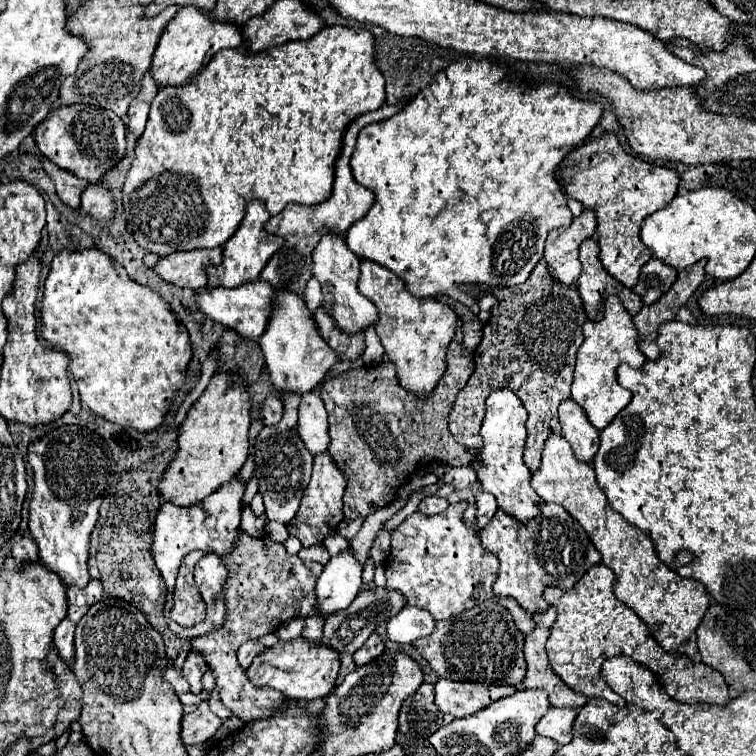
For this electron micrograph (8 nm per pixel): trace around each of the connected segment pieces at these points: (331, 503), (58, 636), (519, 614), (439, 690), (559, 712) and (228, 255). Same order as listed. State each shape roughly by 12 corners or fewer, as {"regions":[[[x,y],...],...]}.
{"regions":[[[315,454],[289,534],[303,548],[337,530],[347,476]],[[63,618],[55,628],[53,646],[71,662],[75,654],[75,624]],[[509,596],[495,600],[509,610],[523,634],[533,630],[531,614]],[[439,678],[435,704],[455,718],[517,692],[511,684]],[[549,708],[539,720],[537,734],[571,740],[577,712],[573,708]],[[247,204],[237,232],[223,246],[223,262],[209,268],[207,286],[257,280],[283,248],[265,232],[269,210]]]}

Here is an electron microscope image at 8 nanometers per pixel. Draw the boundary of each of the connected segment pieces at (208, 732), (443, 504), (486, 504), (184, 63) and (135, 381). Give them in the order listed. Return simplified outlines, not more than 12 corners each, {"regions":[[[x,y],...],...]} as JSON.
{"regions":[[[209,706],[185,714],[183,744],[203,744],[221,728]],[[423,498],[419,510],[441,514],[449,506],[447,498]],[[483,490],[475,492],[477,524],[485,528],[495,516],[497,500]],[[183,6],[153,54],[159,86],[179,86],[241,26]],[[97,248],[61,250],[41,336],[97,416],[159,428],[189,332]]]}

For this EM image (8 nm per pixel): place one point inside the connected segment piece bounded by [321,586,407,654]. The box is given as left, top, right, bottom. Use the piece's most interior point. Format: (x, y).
(346, 631)

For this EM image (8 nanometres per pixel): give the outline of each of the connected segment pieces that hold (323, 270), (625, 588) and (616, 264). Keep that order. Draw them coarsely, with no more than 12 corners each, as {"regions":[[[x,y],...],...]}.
{"regions":[[[323,234],[313,276],[323,306],[345,332],[365,330],[377,306],[357,290],[359,258]],[[551,434],[531,478],[615,570],[615,596],[669,652],[697,654],[709,606]],[[615,132],[559,164],[567,196],[597,214],[599,258],[623,286],[653,256],[641,222],[675,198],[671,168]]]}

